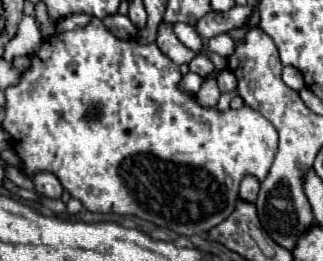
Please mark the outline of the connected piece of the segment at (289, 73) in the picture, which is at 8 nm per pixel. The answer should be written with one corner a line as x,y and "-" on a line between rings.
284,67
284,71
282,71
282,81
284,81
288,87
292,87
294,91
300,91
300,89
306,87
306,85
304,85
304,79
302,79
302,73
300,73
300,69
296,69
296,67

